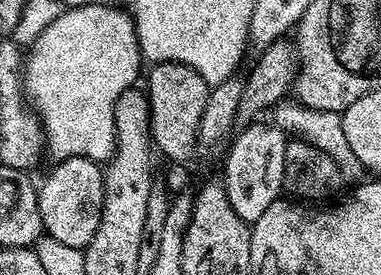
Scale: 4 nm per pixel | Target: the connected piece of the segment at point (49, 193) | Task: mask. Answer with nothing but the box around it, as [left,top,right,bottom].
[37,158,104,251]

